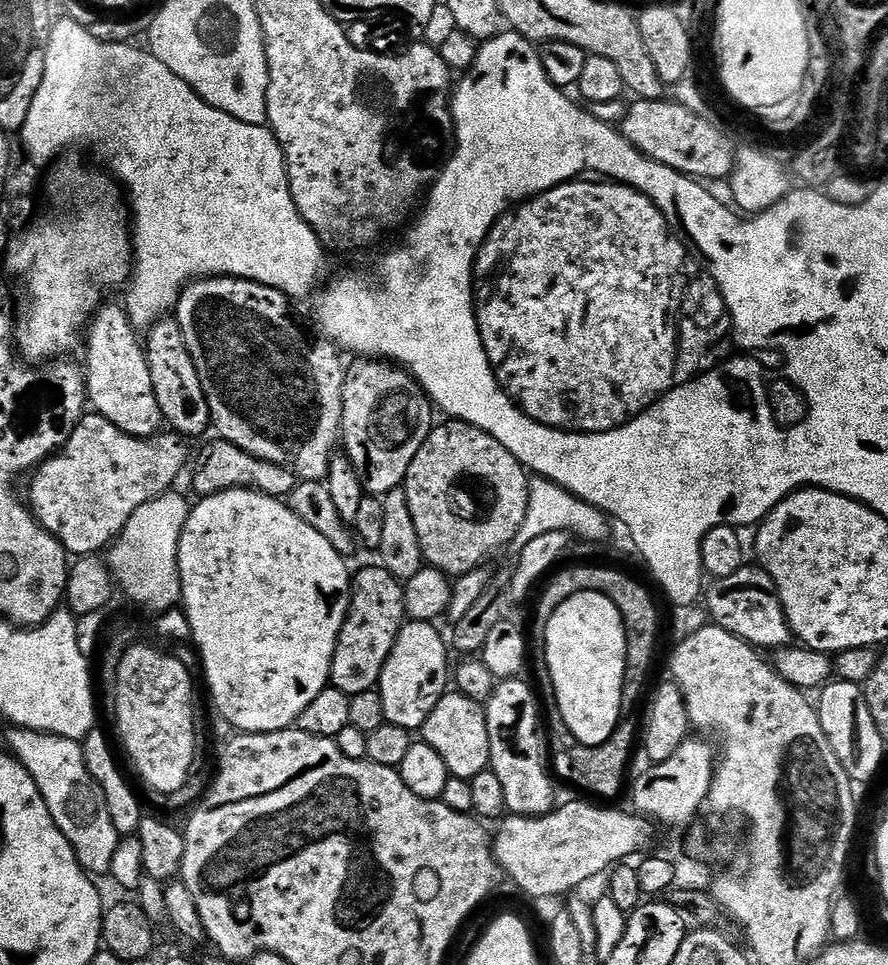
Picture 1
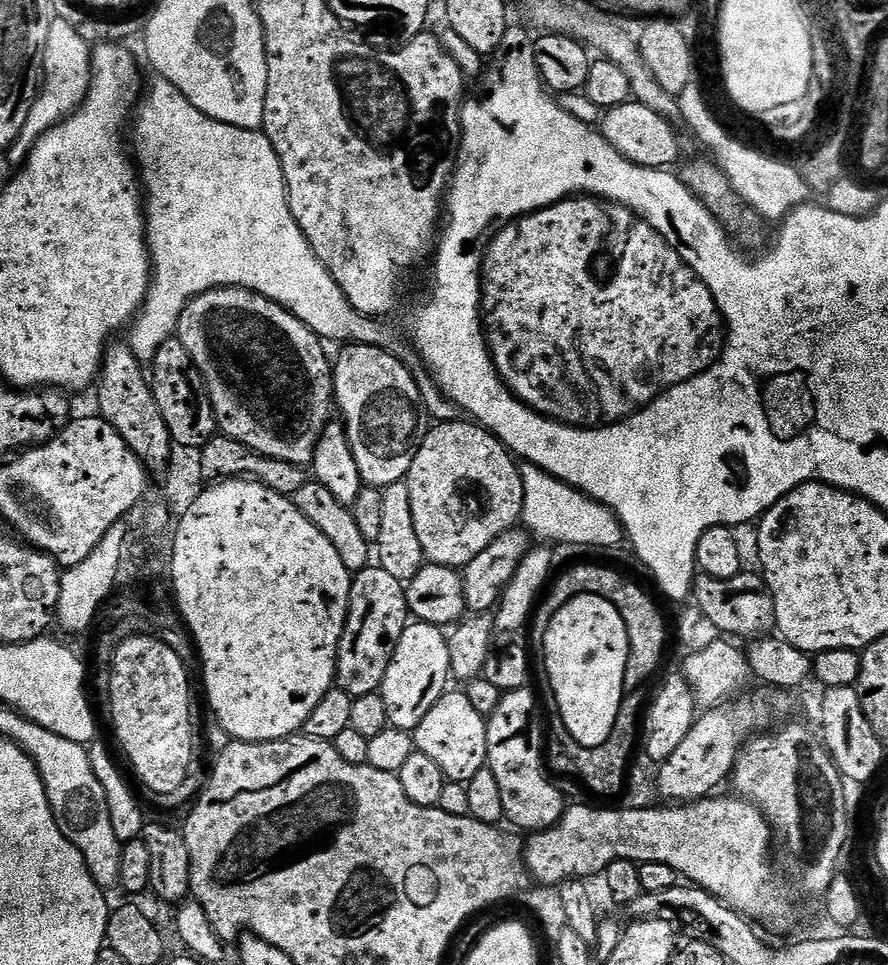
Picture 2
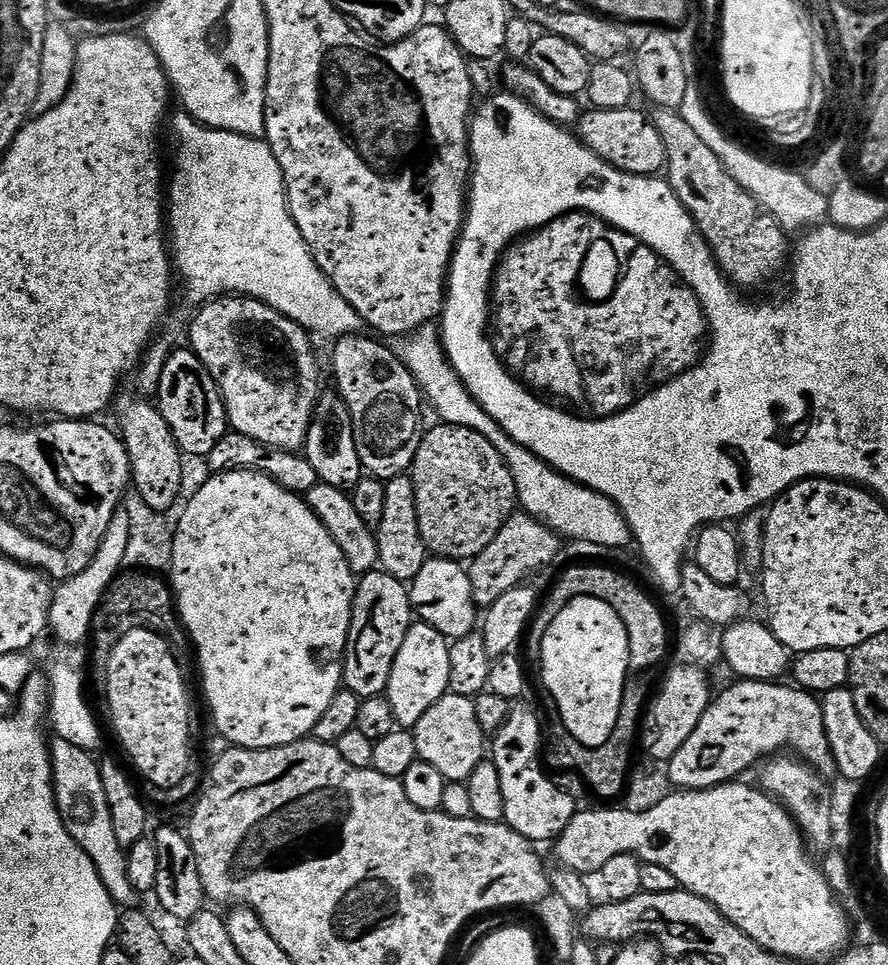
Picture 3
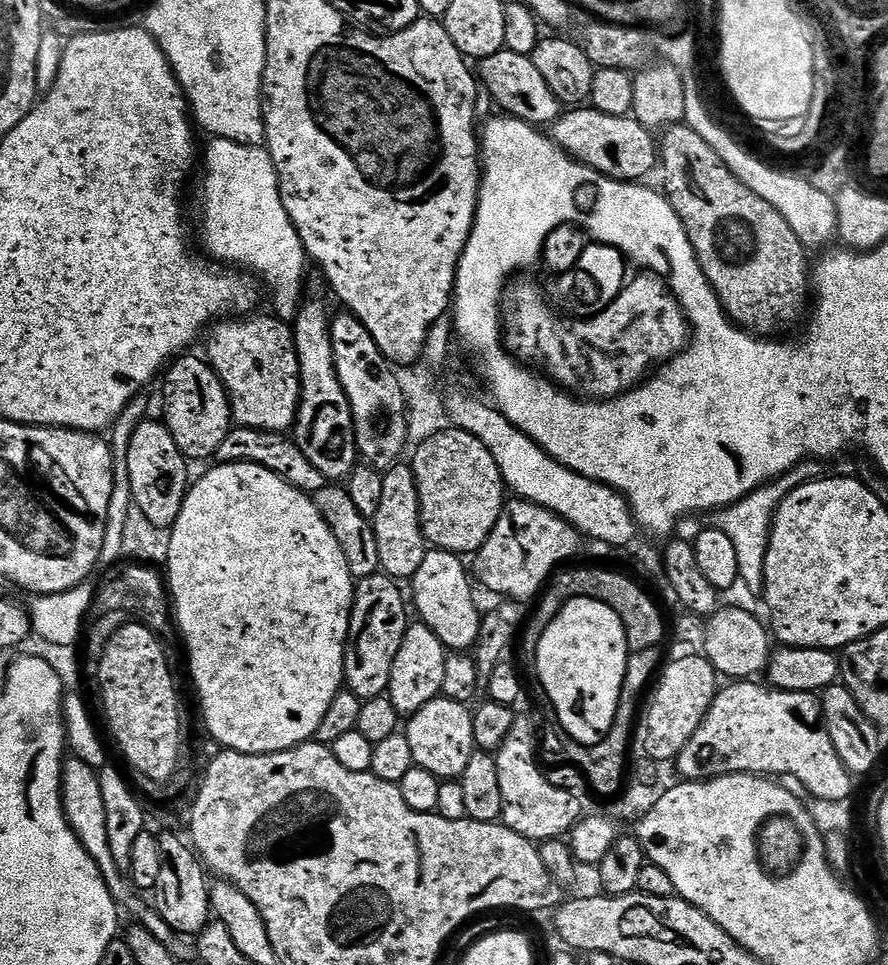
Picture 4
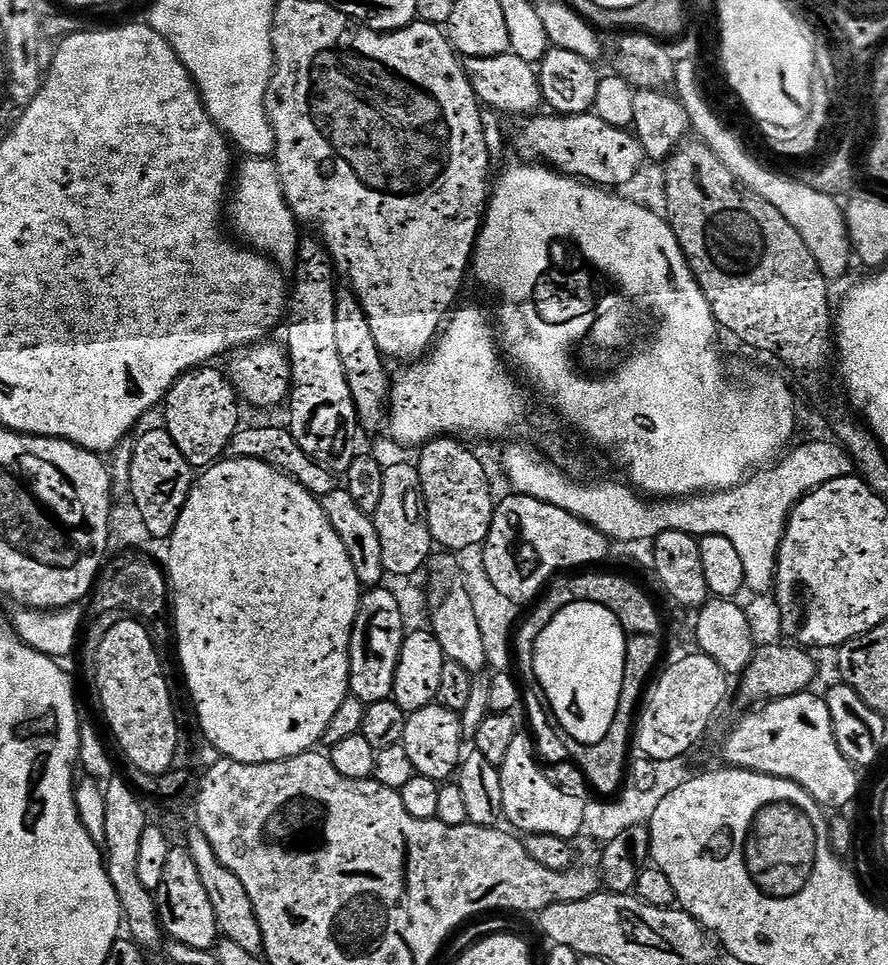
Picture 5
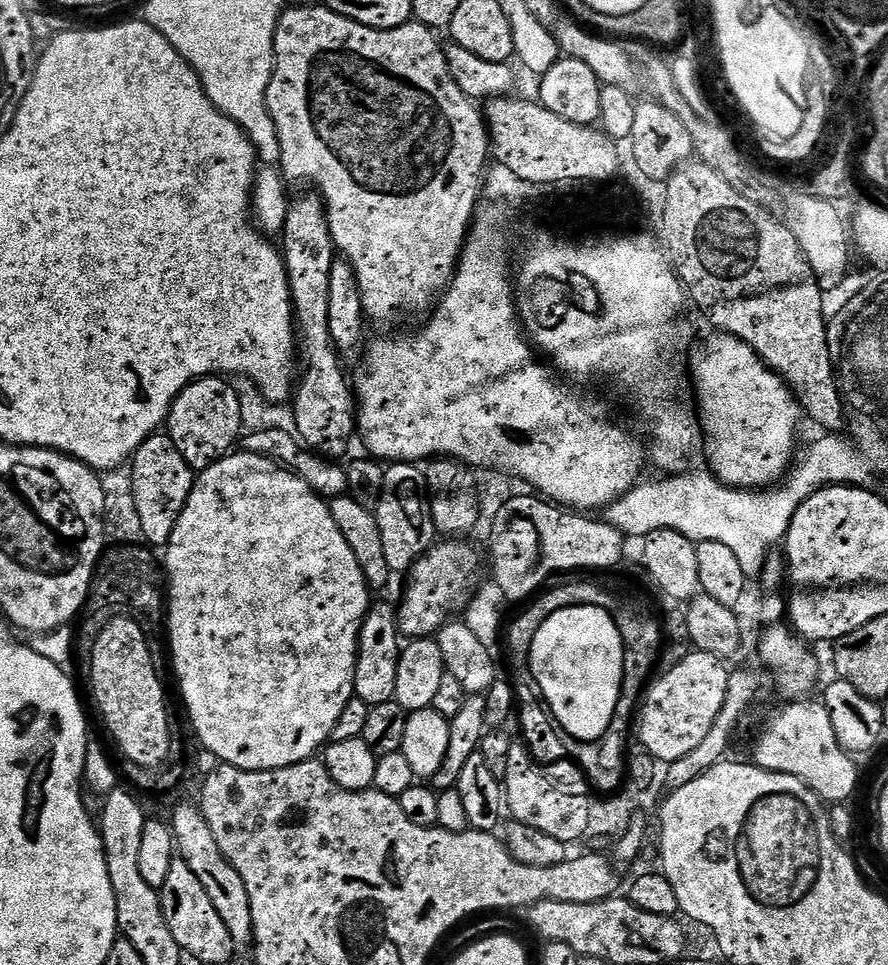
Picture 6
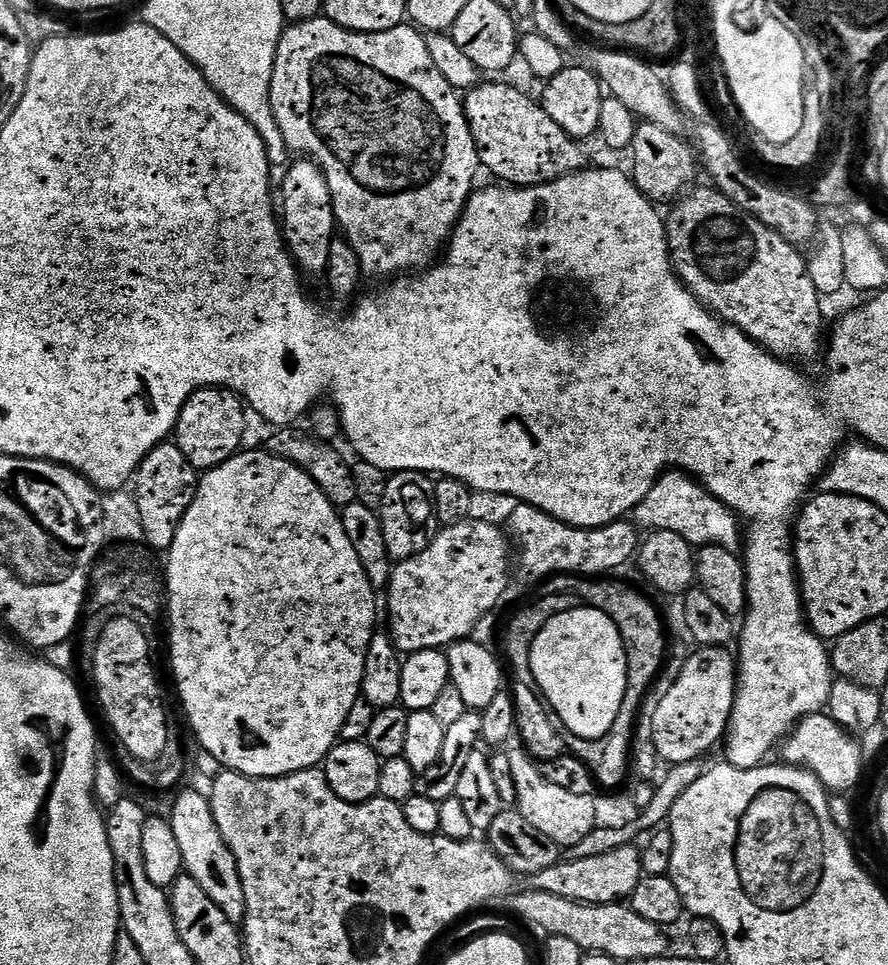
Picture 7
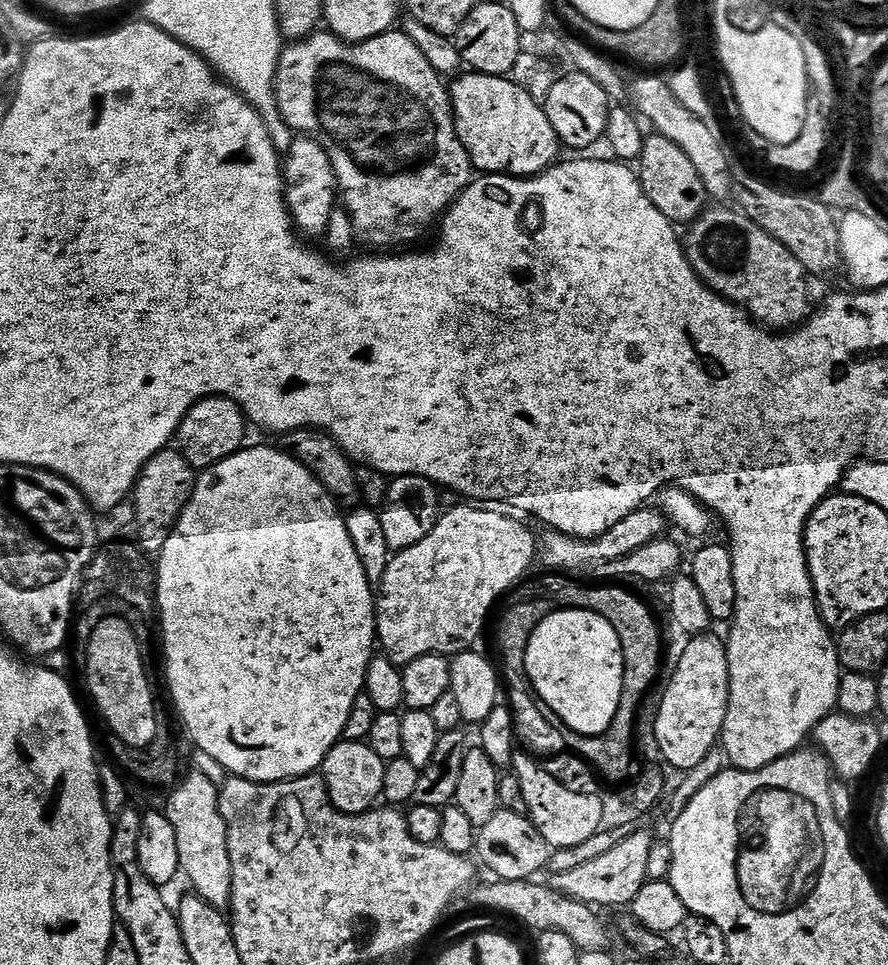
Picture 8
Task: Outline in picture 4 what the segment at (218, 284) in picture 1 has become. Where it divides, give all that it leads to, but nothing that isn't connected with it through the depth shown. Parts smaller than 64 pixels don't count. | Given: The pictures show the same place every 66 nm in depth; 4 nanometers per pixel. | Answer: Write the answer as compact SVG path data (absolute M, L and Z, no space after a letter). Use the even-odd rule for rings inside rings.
M272 314L256 315L237 319L240 320L237 324L217 323L211 329L213 332L207 333L206 359L228 392L232 418L239 427L284 434L295 425L300 405L300 363L296 339L285 321Z

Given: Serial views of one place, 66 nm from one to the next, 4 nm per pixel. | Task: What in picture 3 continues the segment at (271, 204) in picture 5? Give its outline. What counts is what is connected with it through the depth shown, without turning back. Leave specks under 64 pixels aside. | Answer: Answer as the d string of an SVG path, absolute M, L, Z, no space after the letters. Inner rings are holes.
M180 110L177 113L176 117L174 117L175 115L171 117L171 120L173 119L172 132L176 135L176 173L173 176L171 173L170 183L166 188L166 232L170 237L170 255L175 275L179 279L180 276L184 279L185 302L199 306L225 294L247 296L249 300L260 300L266 306L278 310L278 314L286 314L286 318L298 322L298 326L305 328L313 337L325 336L328 342L335 342L341 336L355 336L363 333L366 325L358 314L358 310L354 310L354 306L350 306L350 302L346 302L346 298L342 298L342 294L338 294L338 290L334 290L334 286L326 278L326 274L320 269L318 262L314 262L314 258L290 214L288 197L284 191L284 171L278 166L278 158L274 158L274 150L267 139L255 140L249 136L223 132L217 128L205 128L187 112Z

